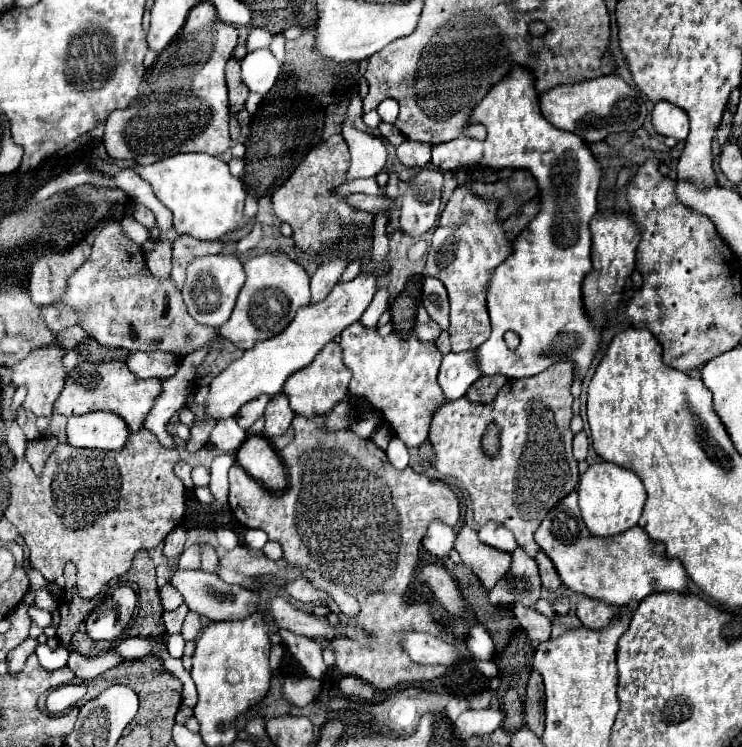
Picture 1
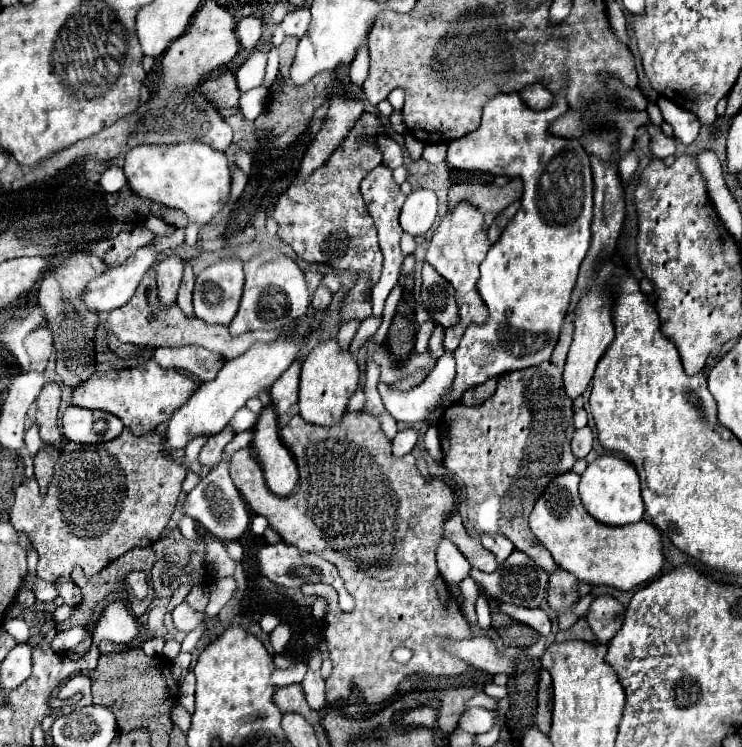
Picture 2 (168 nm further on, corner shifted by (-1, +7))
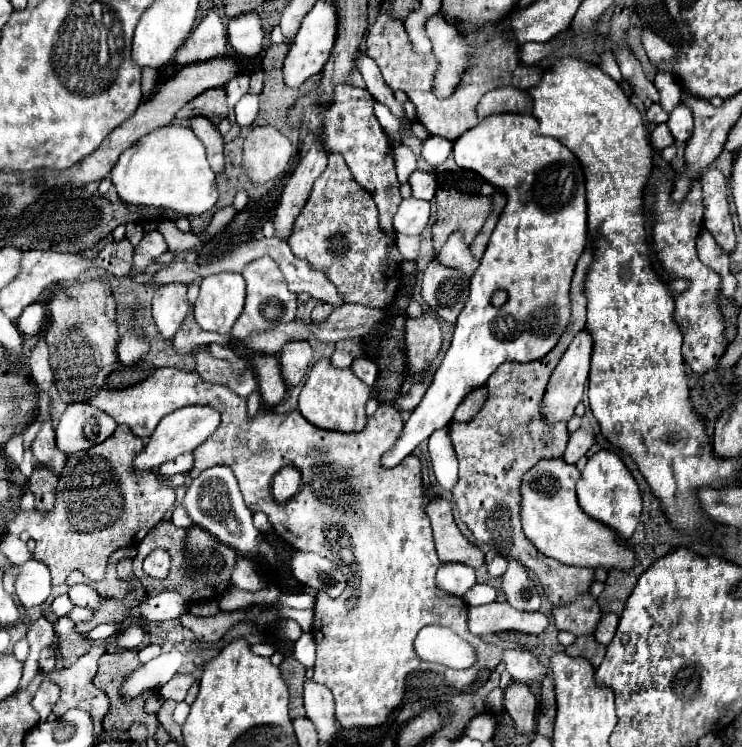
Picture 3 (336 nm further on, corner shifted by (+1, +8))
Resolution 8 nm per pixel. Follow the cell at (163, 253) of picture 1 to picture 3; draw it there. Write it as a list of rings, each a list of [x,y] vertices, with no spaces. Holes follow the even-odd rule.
[[[184,284],[158,286],[152,298],[152,318],[166,342],[174,340],[174,334],[190,314],[190,302],[186,300]]]

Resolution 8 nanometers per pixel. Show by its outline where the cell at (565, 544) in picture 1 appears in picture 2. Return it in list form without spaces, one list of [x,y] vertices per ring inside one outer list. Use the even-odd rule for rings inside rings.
[[[574,471],[556,477],[530,515],[530,531],[552,553],[554,561],[582,583],[608,585],[620,591],[630,591],[658,577],[666,563],[660,531],[644,519],[624,527],[608,527],[594,521],[580,503],[578,483],[580,475]]]

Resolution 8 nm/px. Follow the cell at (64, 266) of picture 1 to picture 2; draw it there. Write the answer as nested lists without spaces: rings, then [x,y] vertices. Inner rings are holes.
[[[76,251],[62,265],[48,269],[44,277],[40,279],[38,305],[44,309],[48,317],[48,327],[52,329],[54,347],[56,347],[56,371],[62,383],[72,389],[94,373],[94,343],[92,341],[94,341],[98,315],[92,313],[80,301],[80,293],[84,285],[90,281],[90,277],[100,275],[104,269],[106,269],[106,263],[100,257],[86,251]]]

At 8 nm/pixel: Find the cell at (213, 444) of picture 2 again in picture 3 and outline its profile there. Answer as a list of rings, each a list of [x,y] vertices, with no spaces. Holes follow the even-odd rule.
[[[158,368],[152,376],[148,376],[144,382],[124,388],[124,390],[100,390],[98,396],[90,400],[92,406],[100,408],[108,416],[112,416],[118,424],[130,426],[130,430],[136,436],[150,436],[158,422],[182,408],[182,406],[212,406],[216,412],[220,412],[220,426],[218,432],[212,434],[204,444],[196,448],[196,462],[192,470],[188,472],[190,478],[200,476],[206,468],[214,464],[228,464],[240,484],[240,492],[244,496],[246,506],[252,512],[262,510],[274,530],[296,550],[316,552],[320,556],[326,556],[334,560],[344,574],[348,576],[348,588],[338,596],[330,598],[326,592],[316,594],[316,608],[314,608],[314,624],[312,634],[318,646],[316,652],[316,668],[312,680],[318,684],[324,684],[332,690],[336,700],[336,716],[344,730],[350,728],[376,728],[388,722],[394,708],[402,704],[404,690],[406,690],[406,676],[416,670],[434,670],[444,676],[444,684],[456,690],[468,688],[480,670],[490,668],[494,670],[500,660],[504,648],[496,644],[486,644],[480,640],[480,636],[474,636],[468,632],[466,616],[468,616],[468,604],[456,596],[446,596],[436,588],[436,570],[440,566],[434,540],[432,540],[432,528],[430,520],[426,520],[426,498],[422,494],[422,482],[420,482],[420,462],[416,458],[406,458],[402,464],[398,464],[392,470],[384,470],[378,466],[378,458],[390,448],[400,432],[402,432],[402,418],[400,412],[392,404],[380,404],[374,418],[368,418],[368,424],[362,432],[354,434],[342,434],[332,430],[316,428],[314,424],[306,422],[306,418],[298,412],[286,412],[276,414],[270,408],[264,410],[264,406],[256,412],[254,418],[248,418],[246,400],[238,394],[230,392],[230,388],[220,384],[210,384],[200,378],[198,372],[184,372],[176,368]],[[284,466],[294,466],[302,474],[302,486],[300,492],[286,502],[286,506],[280,506],[270,492],[270,476],[278,472]],[[428,624],[440,624],[452,628],[458,636],[468,640],[476,652],[478,662],[468,670],[452,670],[448,666],[430,664],[418,658],[414,650],[414,638],[420,628]]]

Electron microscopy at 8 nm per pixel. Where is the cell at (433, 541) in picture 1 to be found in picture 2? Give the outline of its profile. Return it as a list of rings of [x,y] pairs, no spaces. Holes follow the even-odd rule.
[[[440,537],[440,541],[438,541],[436,561],[438,561],[440,575],[446,581],[460,583],[464,577],[468,577],[468,571],[470,571],[468,561],[462,557],[462,553],[456,549],[456,545],[446,537]]]

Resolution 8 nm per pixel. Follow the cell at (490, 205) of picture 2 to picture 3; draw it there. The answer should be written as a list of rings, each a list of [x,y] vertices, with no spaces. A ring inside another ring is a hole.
[[[438,190],[436,192],[436,222],[432,226],[434,254],[446,244],[448,236],[454,232],[464,234],[464,242],[470,244],[480,232],[484,220],[492,208],[490,198],[462,194],[458,190]]]

